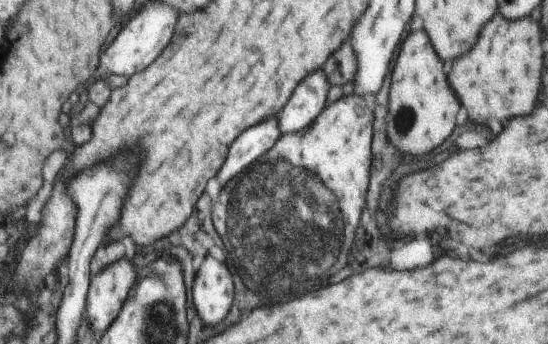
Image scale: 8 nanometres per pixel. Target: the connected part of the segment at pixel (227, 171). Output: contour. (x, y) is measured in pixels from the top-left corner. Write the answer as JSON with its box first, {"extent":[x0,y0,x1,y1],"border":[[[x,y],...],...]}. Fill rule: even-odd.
{"extent":[217,117,281,187],"border":[[[277,117],[265,119],[265,123],[257,123],[257,127],[249,127],[233,147],[229,147],[229,159],[225,159],[225,167],[217,171],[219,187],[223,187],[236,175],[259,159],[268,149],[276,145],[281,131],[277,129]]]}

